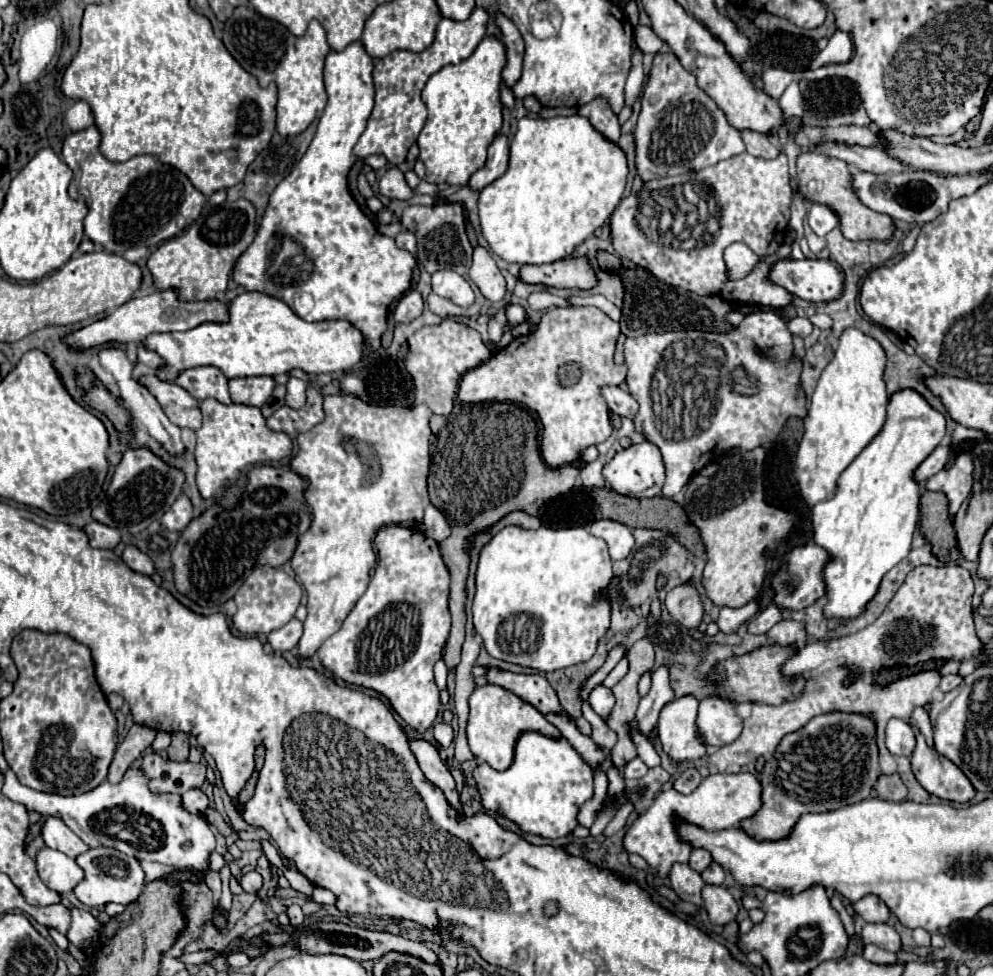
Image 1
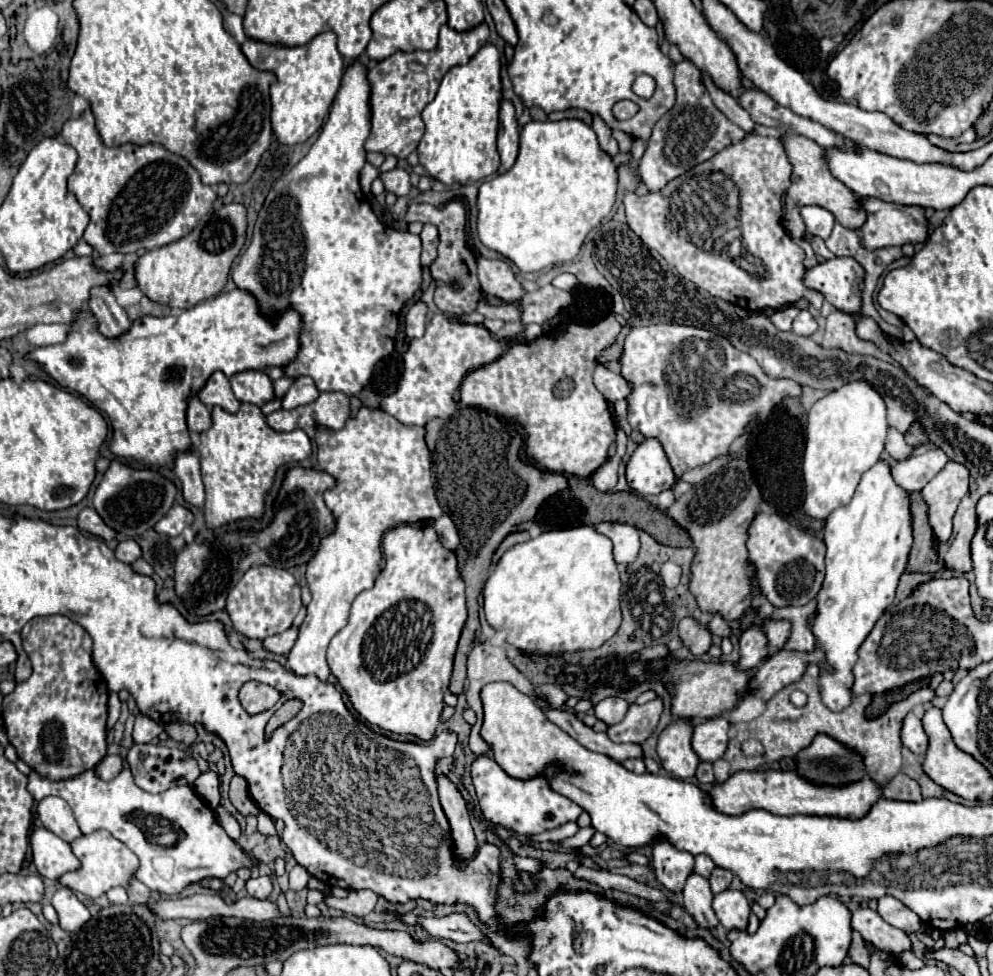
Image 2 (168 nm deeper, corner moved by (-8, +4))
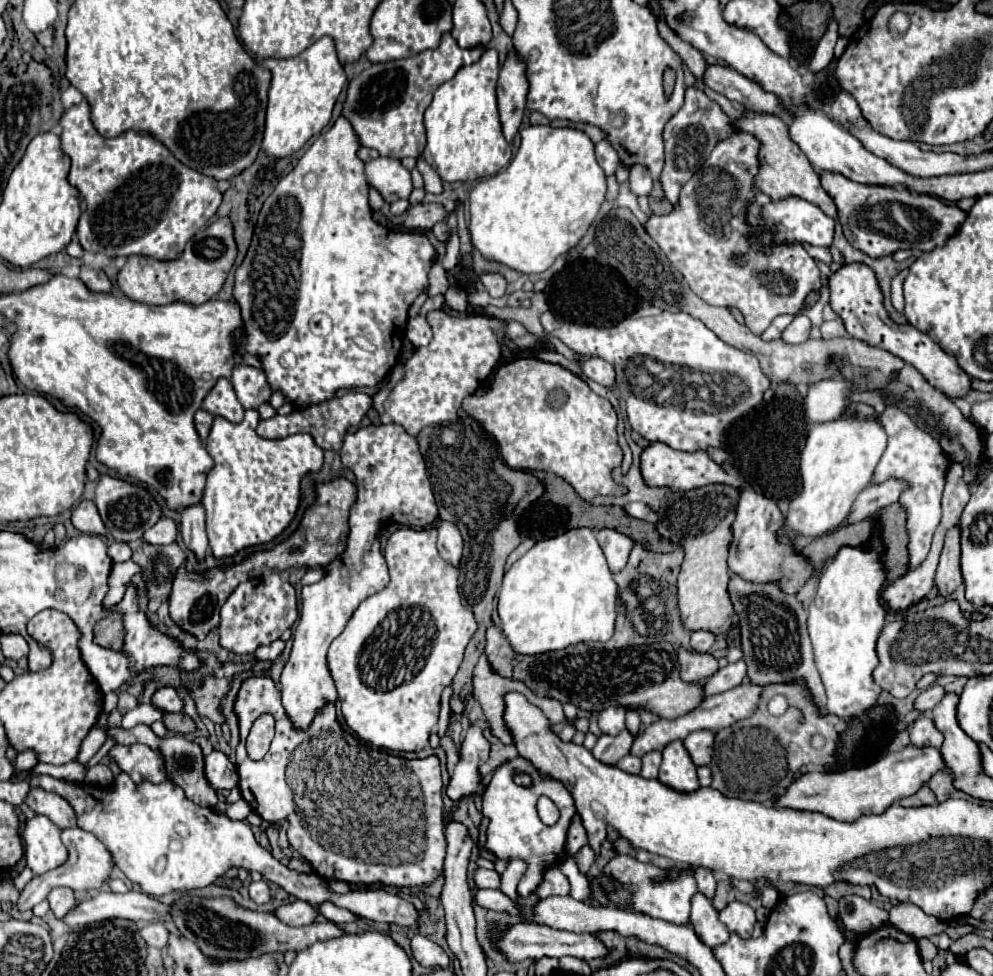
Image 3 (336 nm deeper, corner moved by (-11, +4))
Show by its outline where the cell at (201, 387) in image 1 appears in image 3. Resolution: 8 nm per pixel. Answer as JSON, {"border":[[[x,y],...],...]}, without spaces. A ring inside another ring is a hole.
{"border":[[[218,379],[218,383],[206,395],[202,409],[212,415],[220,415],[232,423],[240,423],[244,419],[244,409],[236,399],[236,393],[228,379]]]}

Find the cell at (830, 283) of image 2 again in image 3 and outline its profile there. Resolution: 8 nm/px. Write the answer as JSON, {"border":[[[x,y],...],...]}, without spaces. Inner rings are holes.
{"border":[[[852,263],[852,265],[842,265],[836,273],[830,277],[830,305],[832,309],[842,317],[846,331],[850,337],[866,341],[870,345],[882,347],[890,351],[892,355],[900,357],[904,363],[916,367],[924,379],[940,389],[948,397],[964,397],[970,391],[970,375],[966,375],[956,359],[942,351],[934,339],[930,339],[926,333],[918,331],[912,325],[896,325],[886,309],[884,309],[884,297],[878,287],[876,275],[870,267]]]}

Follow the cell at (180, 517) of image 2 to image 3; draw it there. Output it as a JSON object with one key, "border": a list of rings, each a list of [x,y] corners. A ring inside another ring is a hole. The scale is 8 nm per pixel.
{"border":[[[162,517],[154,527],[150,527],[144,535],[142,535],[142,541],[150,543],[150,545],[170,545],[176,541],[176,523],[172,519],[166,519]]]}

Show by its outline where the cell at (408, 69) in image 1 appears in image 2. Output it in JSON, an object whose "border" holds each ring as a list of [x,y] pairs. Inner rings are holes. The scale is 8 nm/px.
{"border":[[[479,23],[469,31],[455,31],[443,25],[439,31],[439,45],[435,51],[397,51],[391,57],[379,61],[369,69],[371,81],[371,135],[365,141],[365,151],[377,151],[393,155],[397,159],[407,159],[419,145],[425,125],[421,111],[429,101],[433,101],[443,75],[455,67],[465,65],[489,39],[487,23]]]}

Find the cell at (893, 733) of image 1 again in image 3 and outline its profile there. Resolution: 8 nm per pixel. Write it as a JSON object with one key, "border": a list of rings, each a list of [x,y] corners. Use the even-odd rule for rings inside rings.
{"border":[[[920,715],[910,729],[910,741],[916,747],[940,747],[944,741],[944,735],[936,729],[934,721],[926,715]]]}

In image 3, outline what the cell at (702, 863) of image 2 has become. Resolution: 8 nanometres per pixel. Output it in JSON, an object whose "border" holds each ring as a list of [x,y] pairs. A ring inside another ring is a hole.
{"border":[[[698,867],[698,869],[694,869],[694,879],[698,883],[698,891],[702,895],[706,895],[708,899],[712,899],[714,893],[716,893],[716,879],[714,879],[712,871],[708,871],[704,867]]]}

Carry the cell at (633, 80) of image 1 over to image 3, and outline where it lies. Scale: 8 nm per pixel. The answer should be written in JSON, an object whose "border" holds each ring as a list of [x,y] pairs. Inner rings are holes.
{"border":[[[632,167],[630,169],[630,191],[636,197],[648,197],[650,187],[652,187],[652,179],[646,167]]]}

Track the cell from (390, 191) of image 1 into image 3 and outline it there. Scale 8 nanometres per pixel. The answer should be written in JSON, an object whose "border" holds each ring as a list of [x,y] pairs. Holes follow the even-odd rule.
{"border":[[[376,157],[366,163],[368,185],[378,189],[386,203],[396,199],[408,199],[412,193],[410,171],[402,165],[400,159]]]}

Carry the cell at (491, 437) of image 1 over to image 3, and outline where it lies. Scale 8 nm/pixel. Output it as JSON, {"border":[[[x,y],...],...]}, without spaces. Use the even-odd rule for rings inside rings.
{"border":[[[472,417],[426,427],[418,433],[416,439],[428,469],[430,483],[434,487],[440,519],[452,521],[462,533],[464,557],[460,563],[460,589],[464,603],[470,607],[478,623],[474,639],[466,647],[464,661],[452,681],[454,695],[450,699],[450,713],[460,715],[466,707],[466,697],[472,695],[472,671],[480,655],[484,653],[492,601],[502,583],[506,557],[520,543],[514,511],[526,509],[542,495],[544,487],[534,475],[506,467],[494,439],[486,431],[482,431]]]}

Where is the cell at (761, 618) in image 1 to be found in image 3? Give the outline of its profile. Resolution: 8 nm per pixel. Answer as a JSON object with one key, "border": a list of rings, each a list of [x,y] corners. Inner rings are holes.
{"border":[[[744,659],[736,661],[736,663],[730,663],[726,665],[724,669],[720,669],[716,675],[712,675],[704,685],[704,697],[712,697],[712,695],[718,695],[718,693],[724,693],[736,685],[740,685],[746,677],[746,663]]]}

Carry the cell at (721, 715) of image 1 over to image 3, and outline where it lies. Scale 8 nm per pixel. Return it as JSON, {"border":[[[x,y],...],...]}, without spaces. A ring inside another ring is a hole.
{"border":[[[694,731],[682,743],[684,743],[684,749],[688,751],[688,755],[690,755],[690,759],[692,759],[692,763],[696,767],[710,763],[714,733],[710,733],[710,731]]]}

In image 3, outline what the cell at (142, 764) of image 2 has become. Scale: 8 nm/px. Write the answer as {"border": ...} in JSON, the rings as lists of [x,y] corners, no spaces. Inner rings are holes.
{"border":[[[114,745],[108,751],[108,757],[112,757],[118,767],[128,773],[136,783],[142,781],[152,781],[152,783],[162,783],[166,781],[166,773],[162,771],[162,759],[158,759],[156,751],[150,751],[148,747],[142,745]]]}

